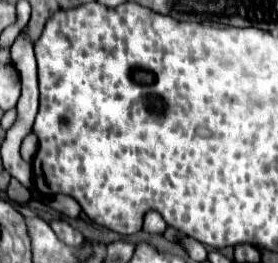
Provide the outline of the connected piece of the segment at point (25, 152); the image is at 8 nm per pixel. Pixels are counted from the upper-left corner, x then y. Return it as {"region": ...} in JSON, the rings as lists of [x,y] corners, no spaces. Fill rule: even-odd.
{"region":[[[29,133],[21,143],[21,157],[29,163],[33,159],[35,151],[37,151],[37,137],[33,133]]]}

